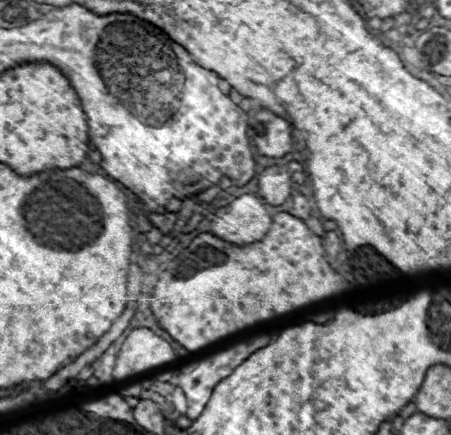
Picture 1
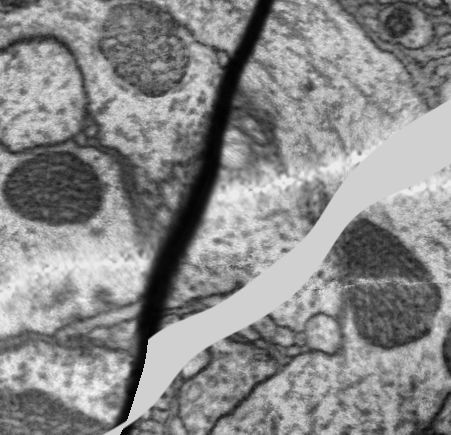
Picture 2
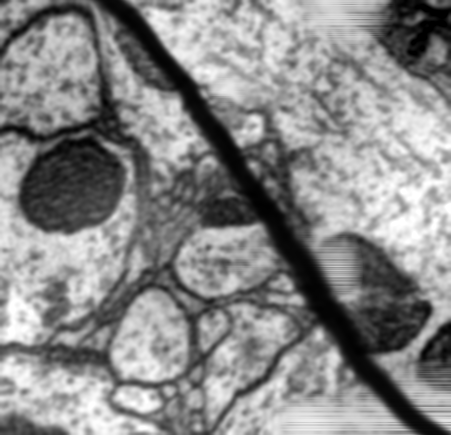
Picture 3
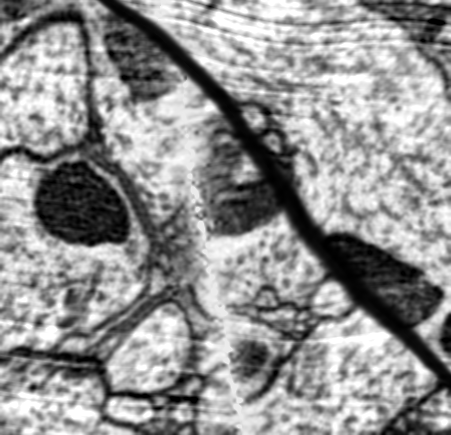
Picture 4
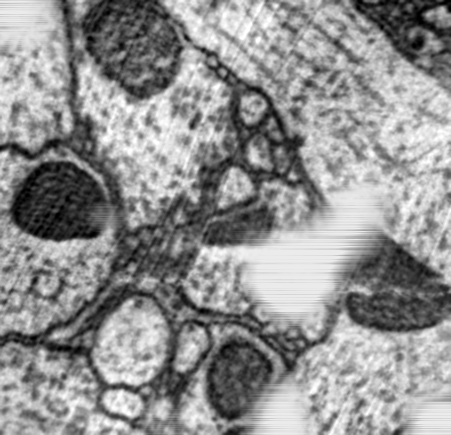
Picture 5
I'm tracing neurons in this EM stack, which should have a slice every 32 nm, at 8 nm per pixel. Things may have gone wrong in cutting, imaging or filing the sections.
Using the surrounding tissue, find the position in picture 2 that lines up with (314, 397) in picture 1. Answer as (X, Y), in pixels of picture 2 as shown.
(324, 429)

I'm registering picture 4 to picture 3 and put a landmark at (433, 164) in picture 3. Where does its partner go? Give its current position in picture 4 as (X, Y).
(402, 161)

